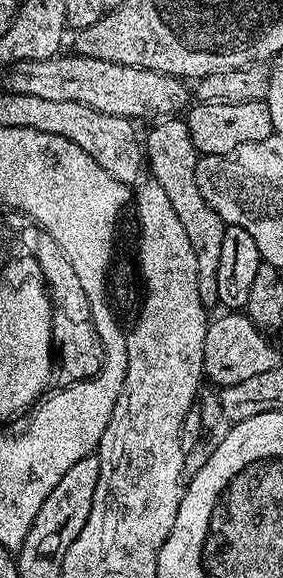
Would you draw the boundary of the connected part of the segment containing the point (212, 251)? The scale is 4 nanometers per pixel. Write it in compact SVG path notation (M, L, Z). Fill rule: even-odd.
M165 116L154 121L149 135L143 138L143 154L147 166L151 169L151 177L163 184L163 192L167 192L171 200L171 208L175 208L183 228L187 228L187 236L191 239L191 248L195 248L195 265L199 268L199 300L206 308L218 305L217 277L219 276L219 255L223 249L223 232L226 223L203 200L203 192L199 192L199 184L195 184L195 164L198 160L197 149L191 140L188 121L181 116Z

